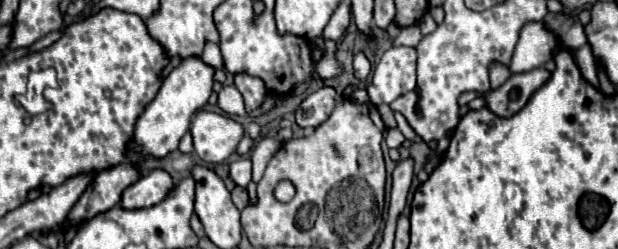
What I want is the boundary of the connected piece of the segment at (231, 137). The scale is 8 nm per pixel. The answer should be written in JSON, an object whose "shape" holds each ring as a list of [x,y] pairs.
{"shape":[[[198,110],[190,122],[190,134],[200,160],[218,164],[236,150],[244,128],[224,114]]]}

